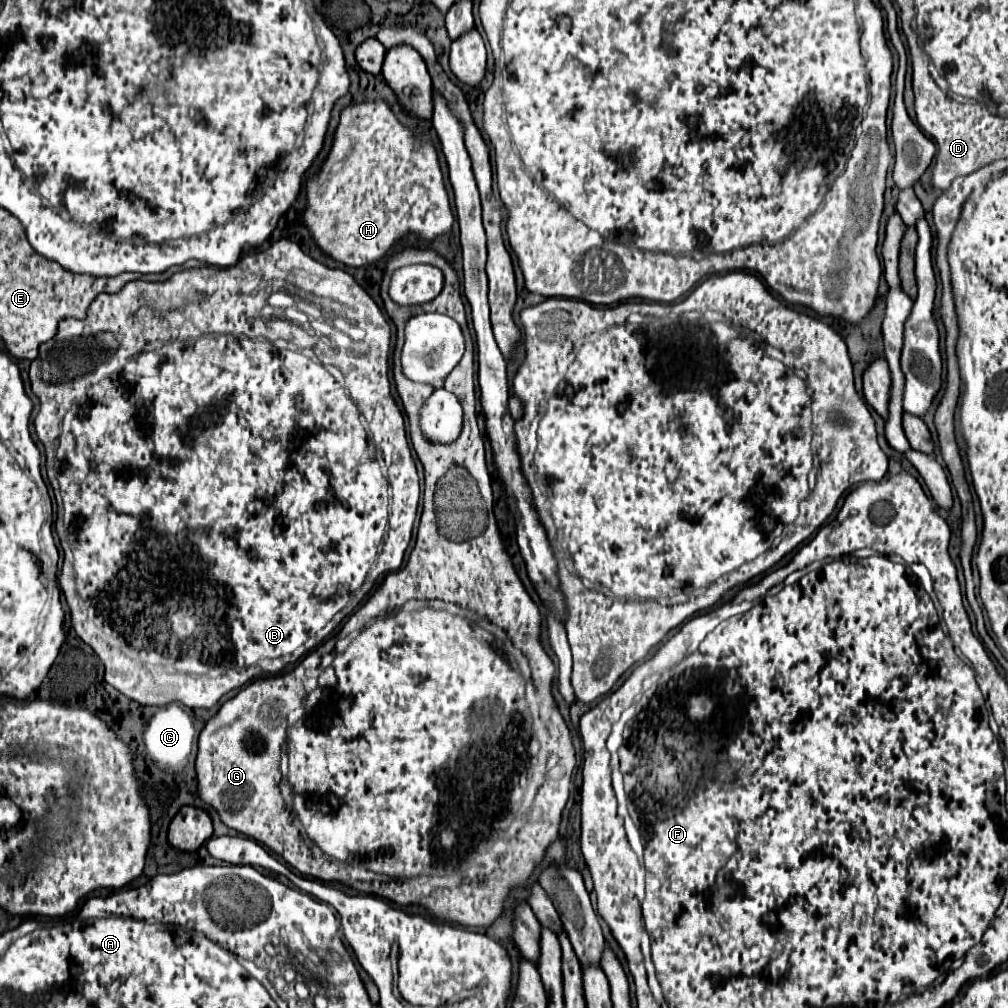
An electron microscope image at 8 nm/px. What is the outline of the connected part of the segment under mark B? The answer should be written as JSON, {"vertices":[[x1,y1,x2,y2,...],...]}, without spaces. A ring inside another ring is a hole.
{"vertices":[[291,240,276,241,269,248,265,248,265,250,251,250,247,254,243,254,239,258,239,262,235,266,231,266,231,268,219,268,219,266,191,268,175,273,163,284,151,284,151,282,143,282,143,280,133,280,133,282,125,284,115,294,99,294,91,302,91,306,87,308,87,318,83,318,83,320,63,318,63,322,59,324,57,334,51,340,47,340,47,342,43,342,39,346,39,356,31,362,31,370,29,370,31,390,33,390,33,394,41,402,39,414,35,416,33,424,35,424,37,438,43,444,47,444,45,446,45,454,47,454,46,468,48,473,55,469,55,456,51,454,51,450,53,450,53,446,59,444,57,446,57,480,49,480,49,482,55,492,57,503,62,501,62,497,59,497,59,486,61,486,61,496,63,496,63,506,65,506,65,528,67,528,69,540,71,540,71,549,68,549,67,542,64,545,66,559,58,577,59,586,61,586,61,590,63,590,63,594,67,598,69,610,71,610,71,626,77,632,77,636,85,644,89,644,95,650,95,654,101,658,101,662,105,666,105,682,107,684,111,684,115,690,119,690,129,700,133,700,133,702,137,702,141,706,147,706,147,704,149,706,165,706,165,704,171,704,171,702,181,702,181,704,185,704,189,708,213,708,221,700,221,696,225,696,227,692,231,692,235,688,243,688,247,682,257,680,261,676,275,676,275,674,282,672,288,664,295,664,297,660,301,660,309,650,313,650,317,644,321,644,333,632,333,628,349,612,353,612,355,606,359,606,362,603,382,576,400,569,405,556,405,550,407,550,409,540,411,540,411,532,413,532,413,524,415,524,415,512,417,512,417,502,420,500,421,488,417,466,415,466,415,460,411,456,411,448,409,448,407,434,405,434,405,420,403,420,401,408,397,406,397,402,395,402,395,398,391,394,391,384,389,384,389,350,391,350,391,326,389,326,387,318,383,316,383,312,379,310,379,306,375,304,375,300,353,280,351,274,347,274,341,268,327,268,327,266,315,262,313,258,303,254,303,250,299,248,299,245,291,242],[276,340,285,341,287,348,277,350,277,347,274,345],[47,434,53,434,53,440,57,438,57,444,49,444,47,442],[71,550,73,550,73,556,75,556,73,566,70,566,69,560]]}

